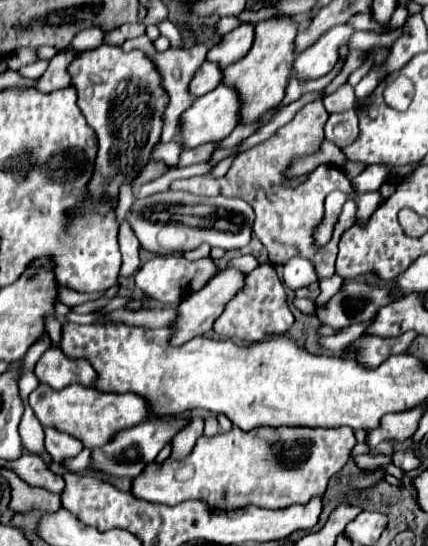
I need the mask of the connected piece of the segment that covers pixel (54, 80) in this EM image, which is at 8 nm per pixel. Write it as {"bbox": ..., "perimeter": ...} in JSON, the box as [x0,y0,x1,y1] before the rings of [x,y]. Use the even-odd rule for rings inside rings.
{"bbox":[32,51,76,91],"perimeter":[[[60,51],[50,59],[48,69],[44,71],[44,75],[32,85],[36,91],[56,91],[56,89],[64,89],[70,85],[70,75],[68,75],[68,65],[76,59],[76,53],[70,51]]]}

